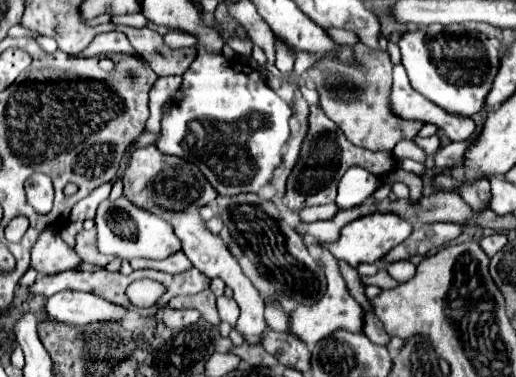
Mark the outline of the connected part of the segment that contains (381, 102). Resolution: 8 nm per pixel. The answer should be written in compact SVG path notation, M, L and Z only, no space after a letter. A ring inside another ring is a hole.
M356 44L352 46L352 50L356 52L356 58L368 68L368 74L362 74L352 66L344 66L340 62L324 58L318 62L316 68L308 70L308 76L314 80L320 92L320 106L324 108L328 118L340 126L340 130L354 146L376 150L376 152L392 152L398 142L414 140L422 124L402 120L394 116L388 108L388 94L390 94L392 68L394 68L390 56L384 50L374 52L364 44ZM376 64L382 64L378 72L376 72Z

